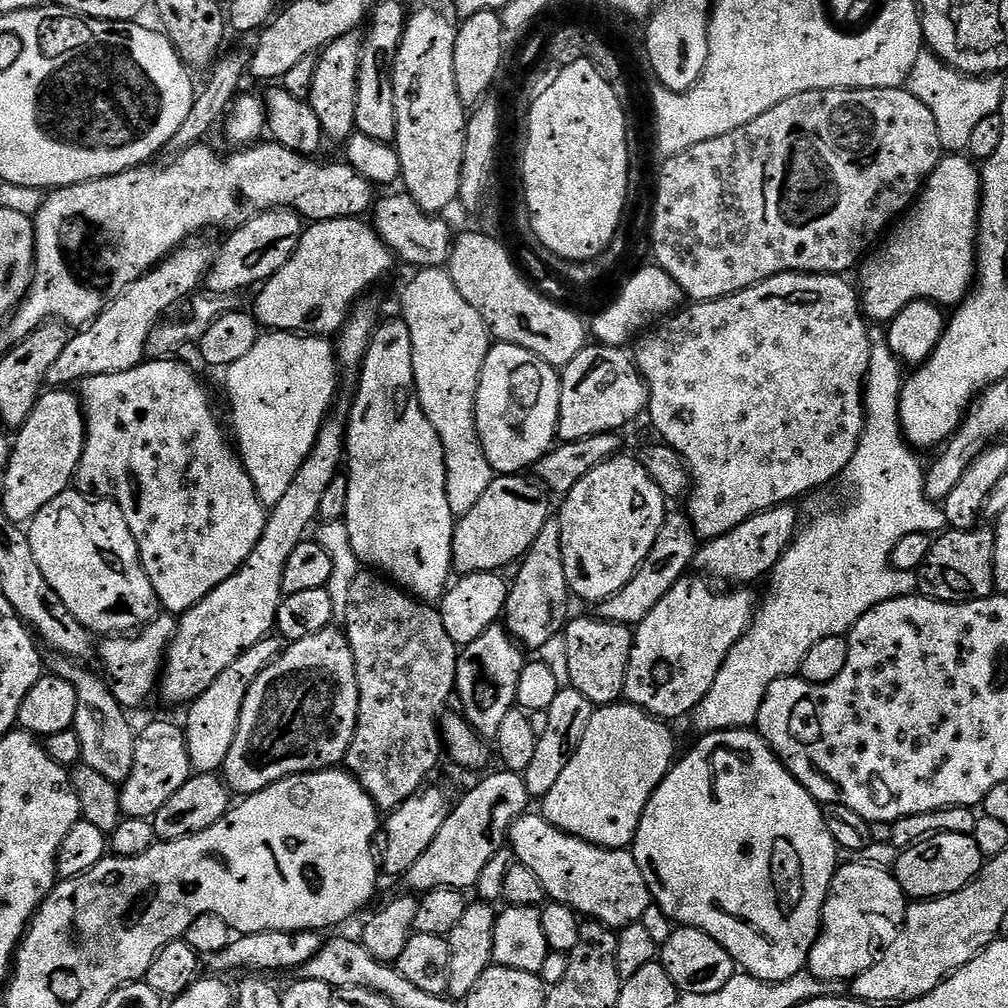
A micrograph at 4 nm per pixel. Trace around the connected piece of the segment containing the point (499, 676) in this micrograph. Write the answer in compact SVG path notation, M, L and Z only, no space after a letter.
M500 622L490 626L490 630L482 634L482 638L474 638L474 642L463 645L462 651L456 657L454 696L457 701L460 699L462 715L469 720L478 735L495 738L506 714L517 707L518 678L522 678L525 663L525 649L513 640L507 628Z

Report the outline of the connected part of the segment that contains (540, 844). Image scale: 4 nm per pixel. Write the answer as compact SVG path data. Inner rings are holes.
M542 814L532 815L519 816L512 823L508 844L513 857L534 870L549 901L568 904L581 917L607 924L613 930L641 923L653 898L631 851L578 842L575 836L567 836Z

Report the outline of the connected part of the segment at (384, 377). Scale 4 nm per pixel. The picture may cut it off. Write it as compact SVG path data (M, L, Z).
M404 319L388 320L385 324L383 321L377 327L364 356L358 387L352 417L349 415L346 420L348 501L342 504L342 523L350 534L350 546L361 565L391 578L399 587L425 602L439 601L449 587L448 575L454 572L454 517L446 498L442 442L416 397L414 342Z

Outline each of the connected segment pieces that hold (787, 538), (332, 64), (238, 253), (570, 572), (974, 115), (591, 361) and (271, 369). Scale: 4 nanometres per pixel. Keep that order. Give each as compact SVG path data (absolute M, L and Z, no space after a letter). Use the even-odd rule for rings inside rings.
M781 506L759 512L754 514L754 518L746 518L742 526L734 526L734 530L718 538L703 541L696 549L695 571L707 574L717 581L729 580L732 583L729 585L732 586L752 586L748 584L754 583L755 580L763 581L796 536L798 523L796 524L794 509L792 506Z
M356 34L343 36L319 53L314 72L311 106L314 114L318 114L318 122L322 126L325 137L329 141L347 141L356 131L356 99L358 98L358 70L362 55L362 40Z
M273 210L255 216L240 228L231 233L232 236L220 252L215 253L212 267L208 269L206 288L209 293L220 298L228 298L231 292L240 292L243 288L255 289L257 286L270 279L282 266L286 266L303 236L306 224L301 217L291 210Z
M617 454L612 459L602 462L602 466L594 466L574 490L563 497L558 513L560 533L562 534L562 562L566 570L566 582L569 593L580 600L599 602L618 594L626 582L634 578L634 574L642 566L642 562L650 554L654 542L658 538L658 530L664 524L666 515L666 497L662 490L650 478L650 474L639 459L632 460L625 454Z
M925 50L920 53L918 62L914 62L906 88L914 94L914 98L918 98L918 102L922 102L922 106L926 106L926 110L930 110L930 114L934 114L941 149L948 154L960 154L967 149L978 122L999 113L1006 94L1004 79L1000 74L968 76L944 63L935 52Z
M593 343L585 346L559 373L560 405L558 406L557 437L561 441L581 440L603 432L619 433L623 424L628 424L636 415L648 407L648 386L643 376L636 369L636 361L631 351L623 347Z
M269 331L257 340L254 350L226 370L228 400L232 403L232 424L236 427L234 444L265 506L282 502L282 494L294 482L294 474L310 454L320 428L330 415L328 407L336 396L338 361L333 341L311 334Z

